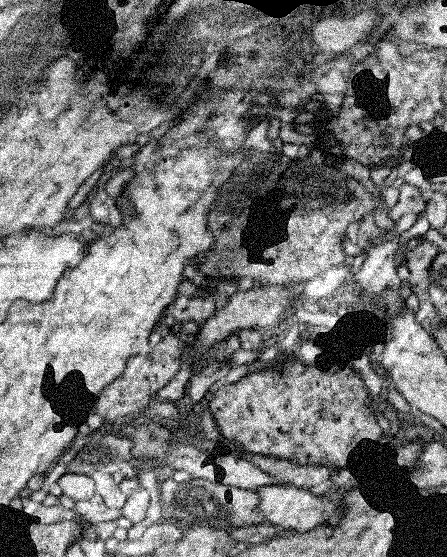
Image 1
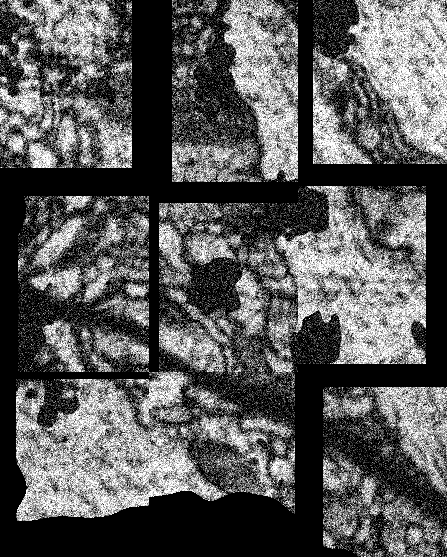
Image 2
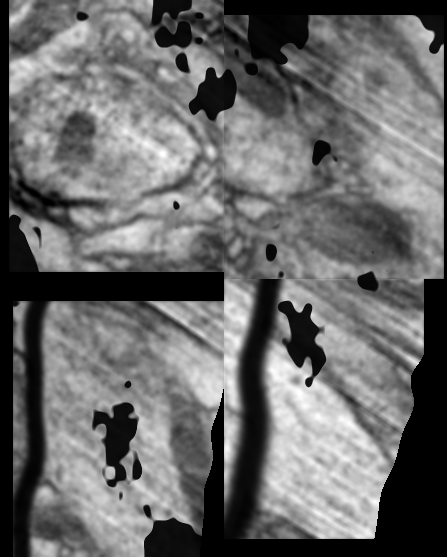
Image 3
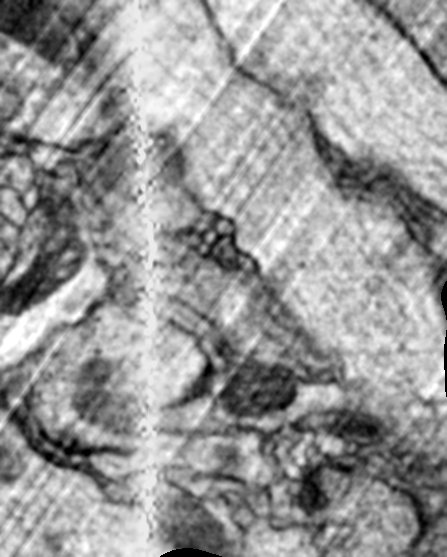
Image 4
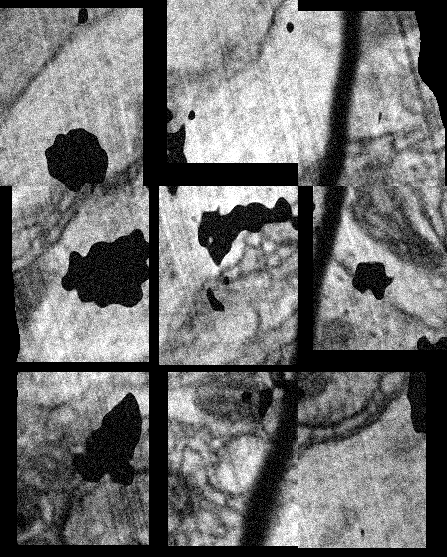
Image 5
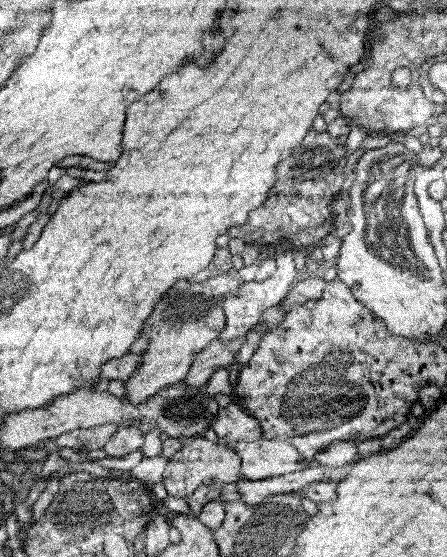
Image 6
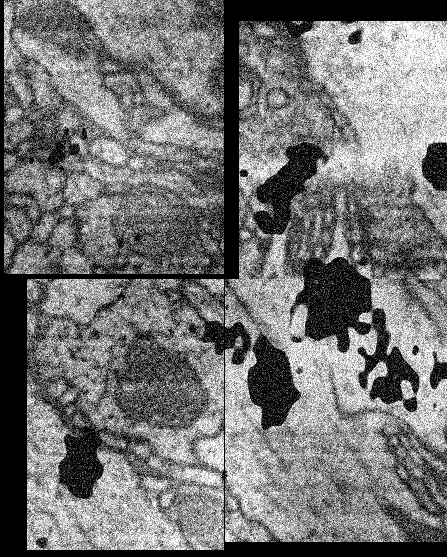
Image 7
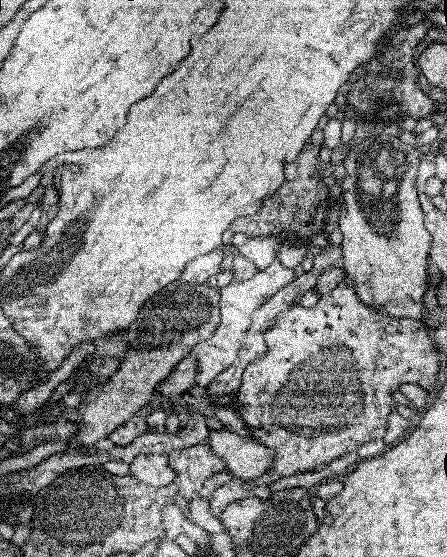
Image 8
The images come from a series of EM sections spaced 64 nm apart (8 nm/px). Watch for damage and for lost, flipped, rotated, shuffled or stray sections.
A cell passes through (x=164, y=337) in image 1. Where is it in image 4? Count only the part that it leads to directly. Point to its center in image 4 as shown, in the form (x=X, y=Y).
(x=302, y=348)

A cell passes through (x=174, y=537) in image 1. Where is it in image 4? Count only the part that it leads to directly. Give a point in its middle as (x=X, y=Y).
(x=201, y=488)

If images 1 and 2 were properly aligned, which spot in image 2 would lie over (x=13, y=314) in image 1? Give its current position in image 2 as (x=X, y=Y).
(x=403, y=269)

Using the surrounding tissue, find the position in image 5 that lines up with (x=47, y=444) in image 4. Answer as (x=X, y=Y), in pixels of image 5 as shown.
(x=358, y=418)

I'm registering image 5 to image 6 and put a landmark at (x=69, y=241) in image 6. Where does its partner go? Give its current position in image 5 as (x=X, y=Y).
(x=94, y=234)

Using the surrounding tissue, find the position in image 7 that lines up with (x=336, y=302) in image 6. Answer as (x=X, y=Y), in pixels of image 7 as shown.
(x=145, y=294)

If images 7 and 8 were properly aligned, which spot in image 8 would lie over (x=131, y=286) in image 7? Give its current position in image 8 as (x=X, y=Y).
(x=350, y=294)

